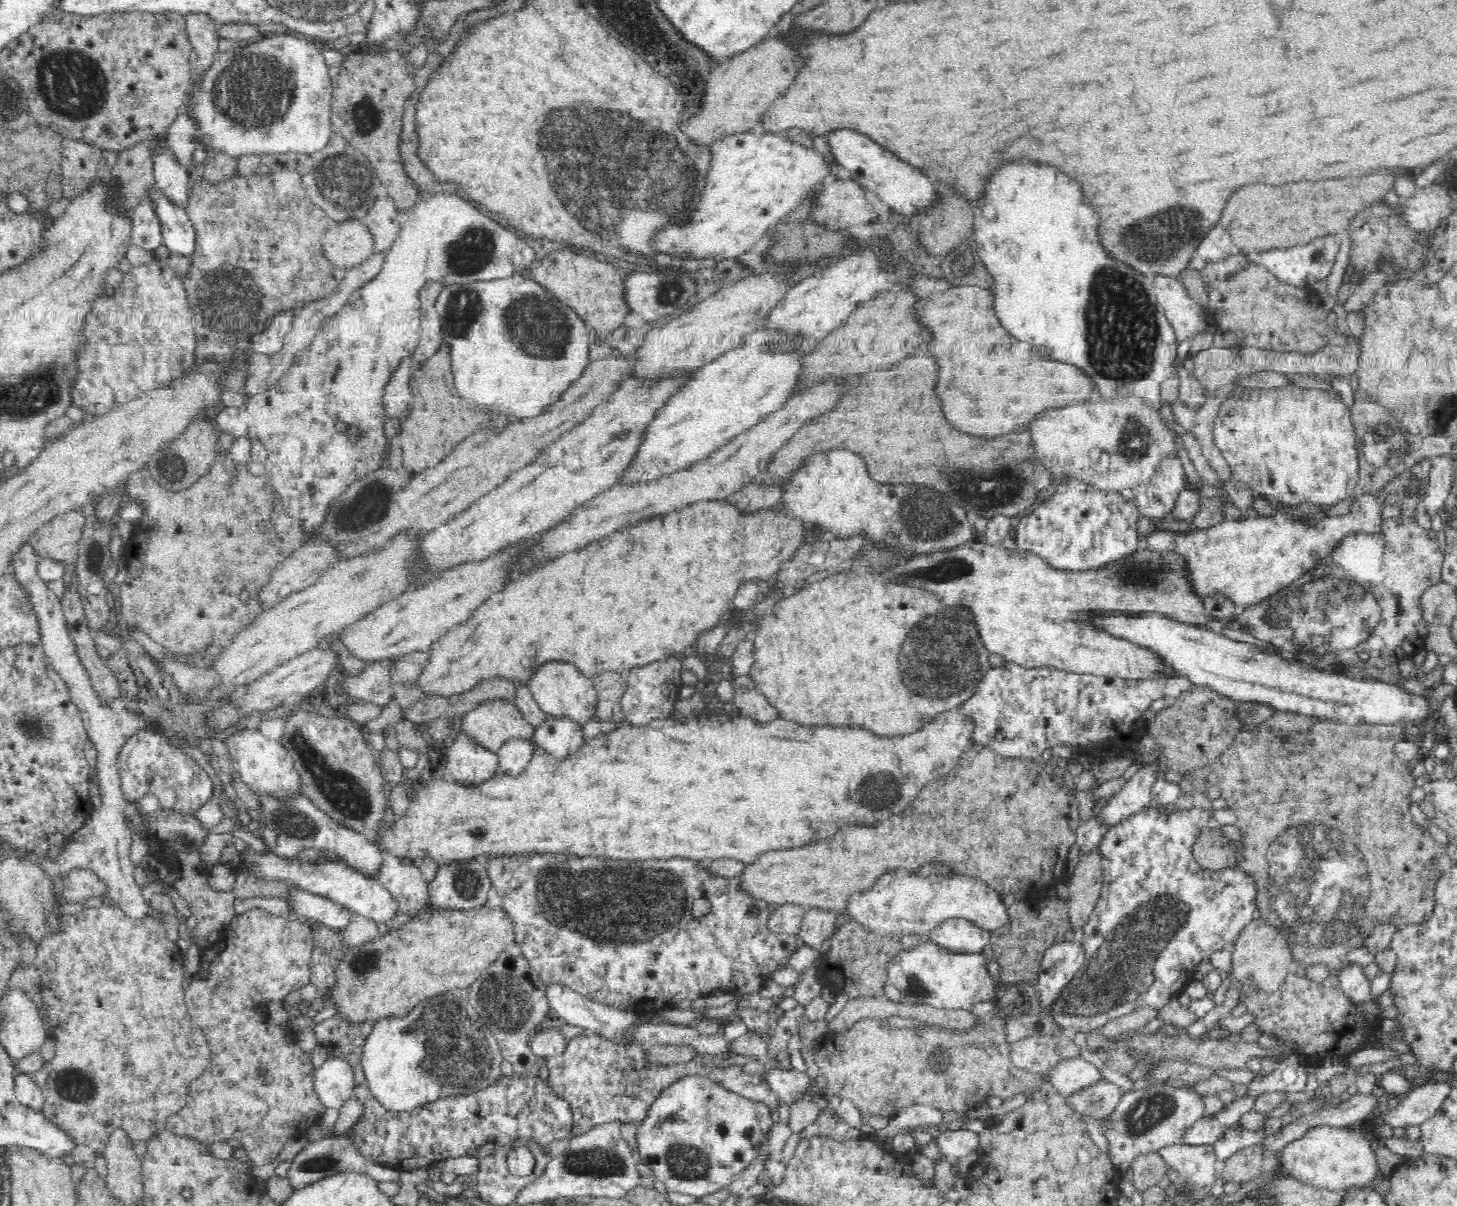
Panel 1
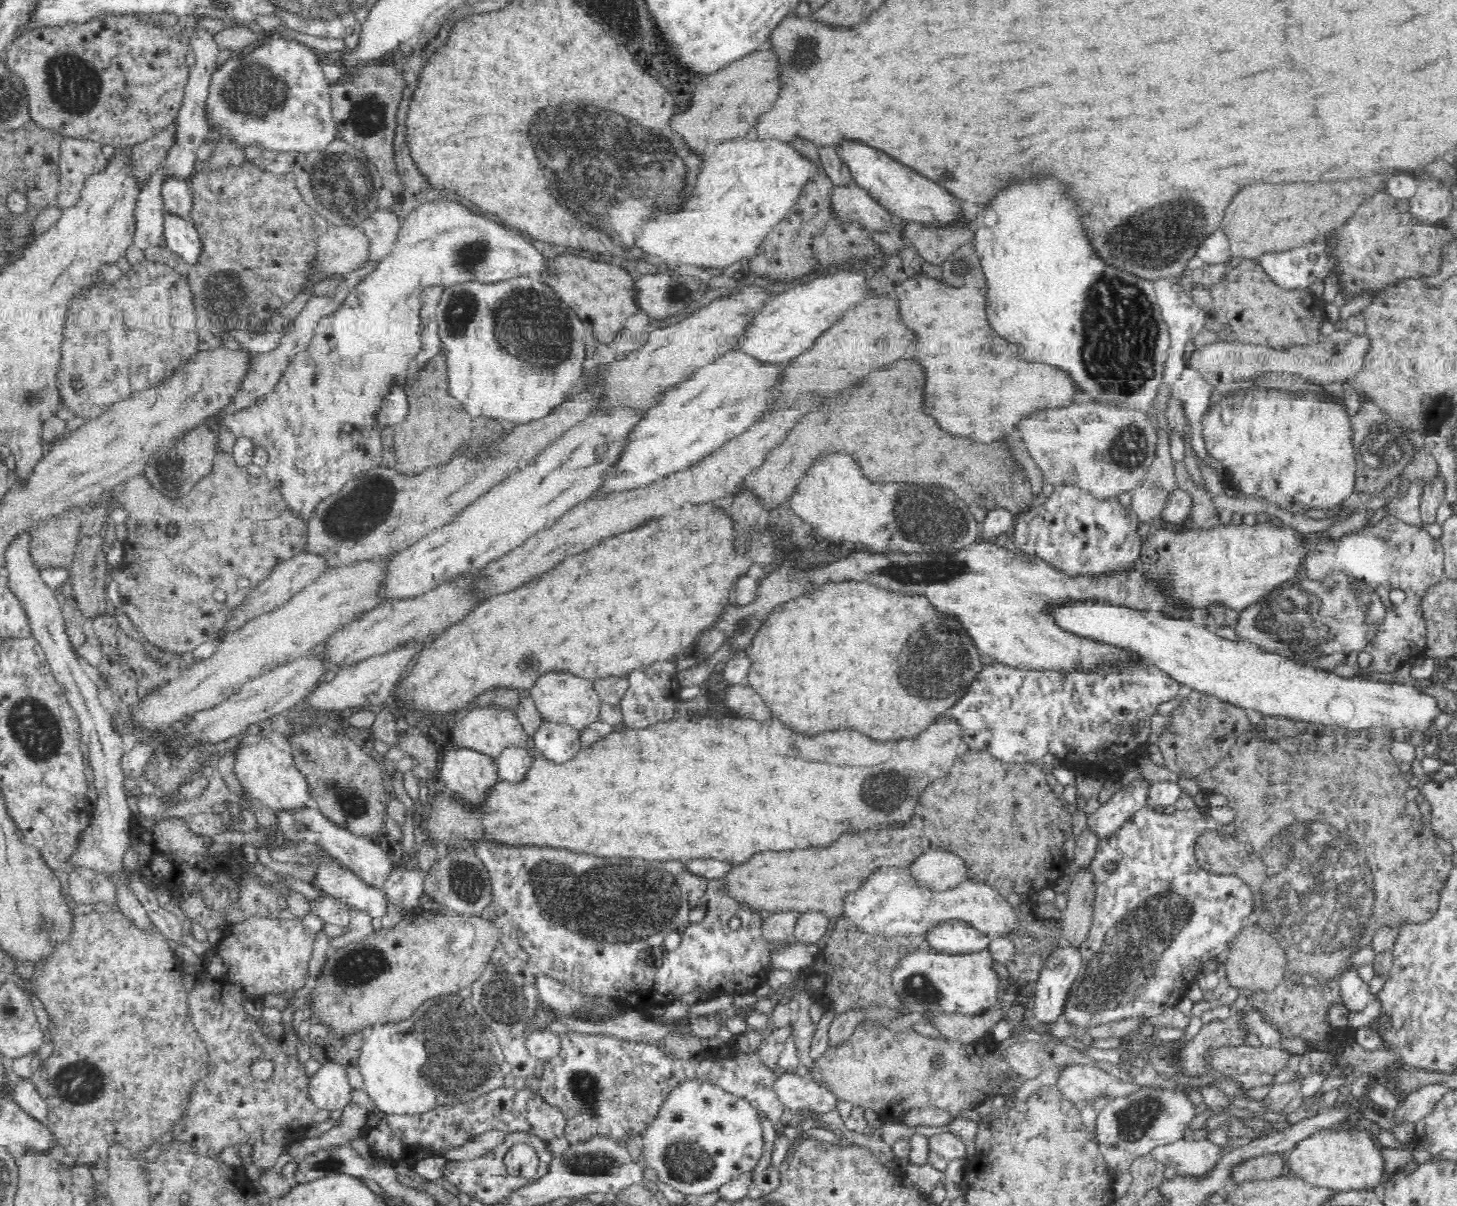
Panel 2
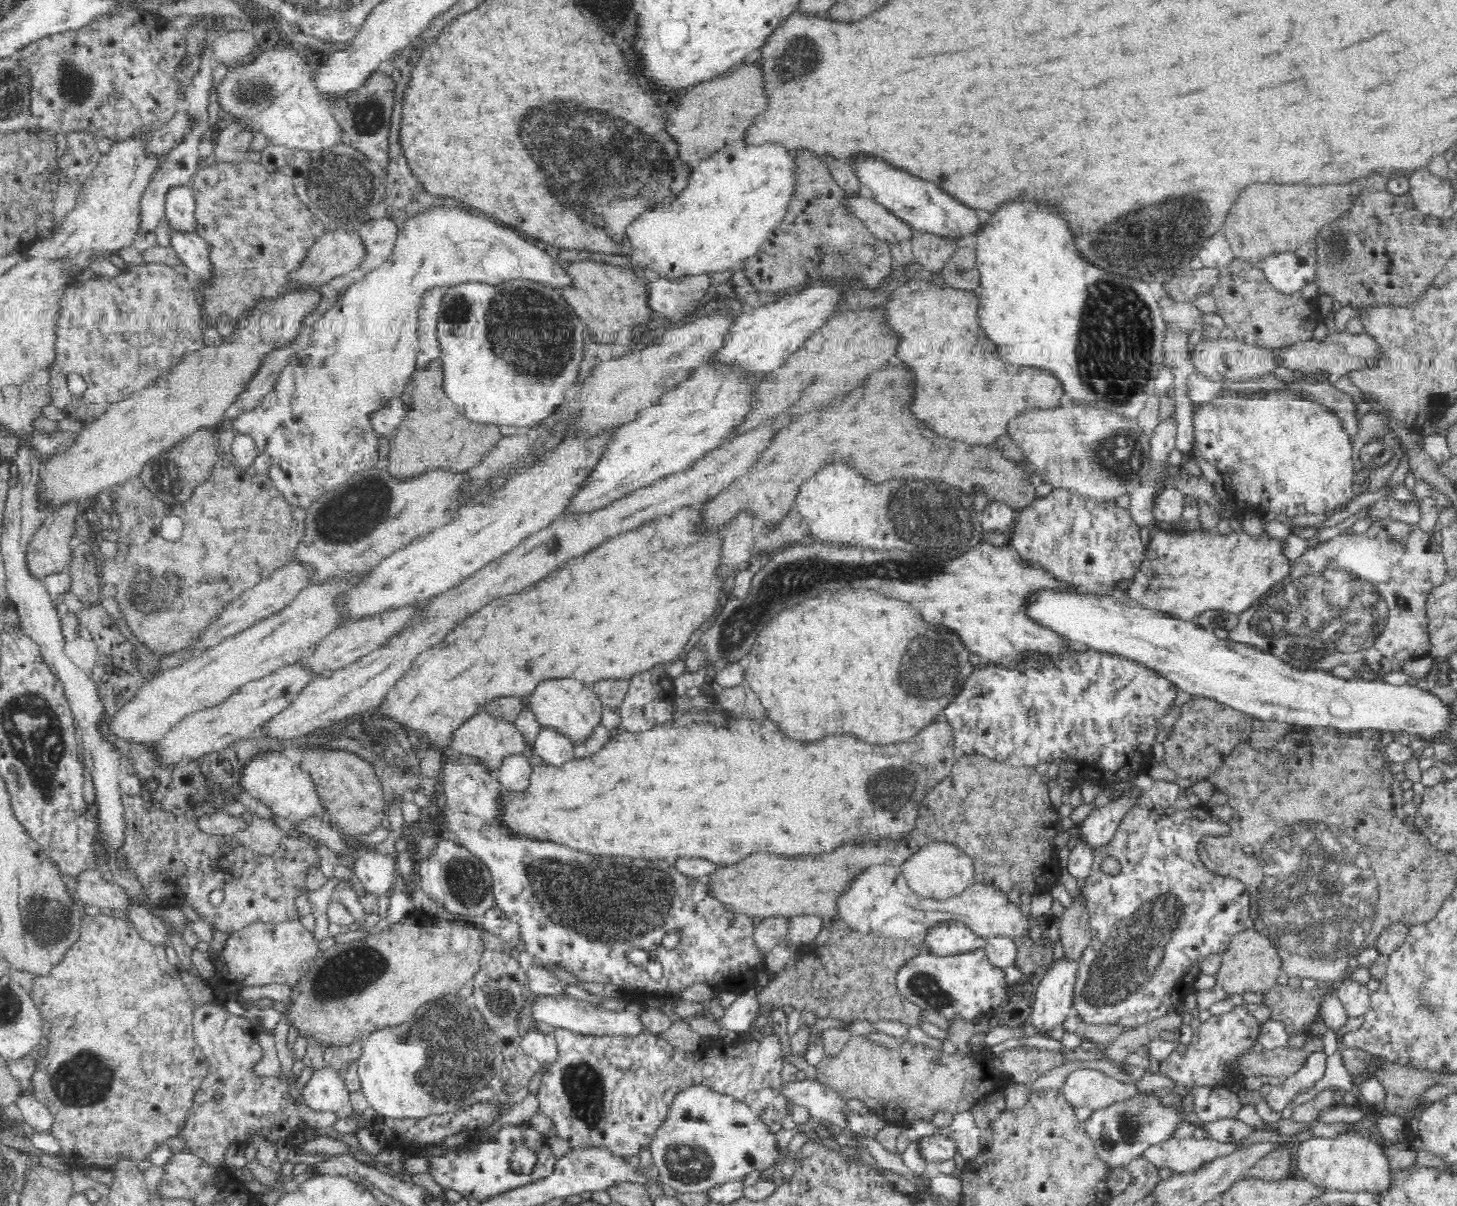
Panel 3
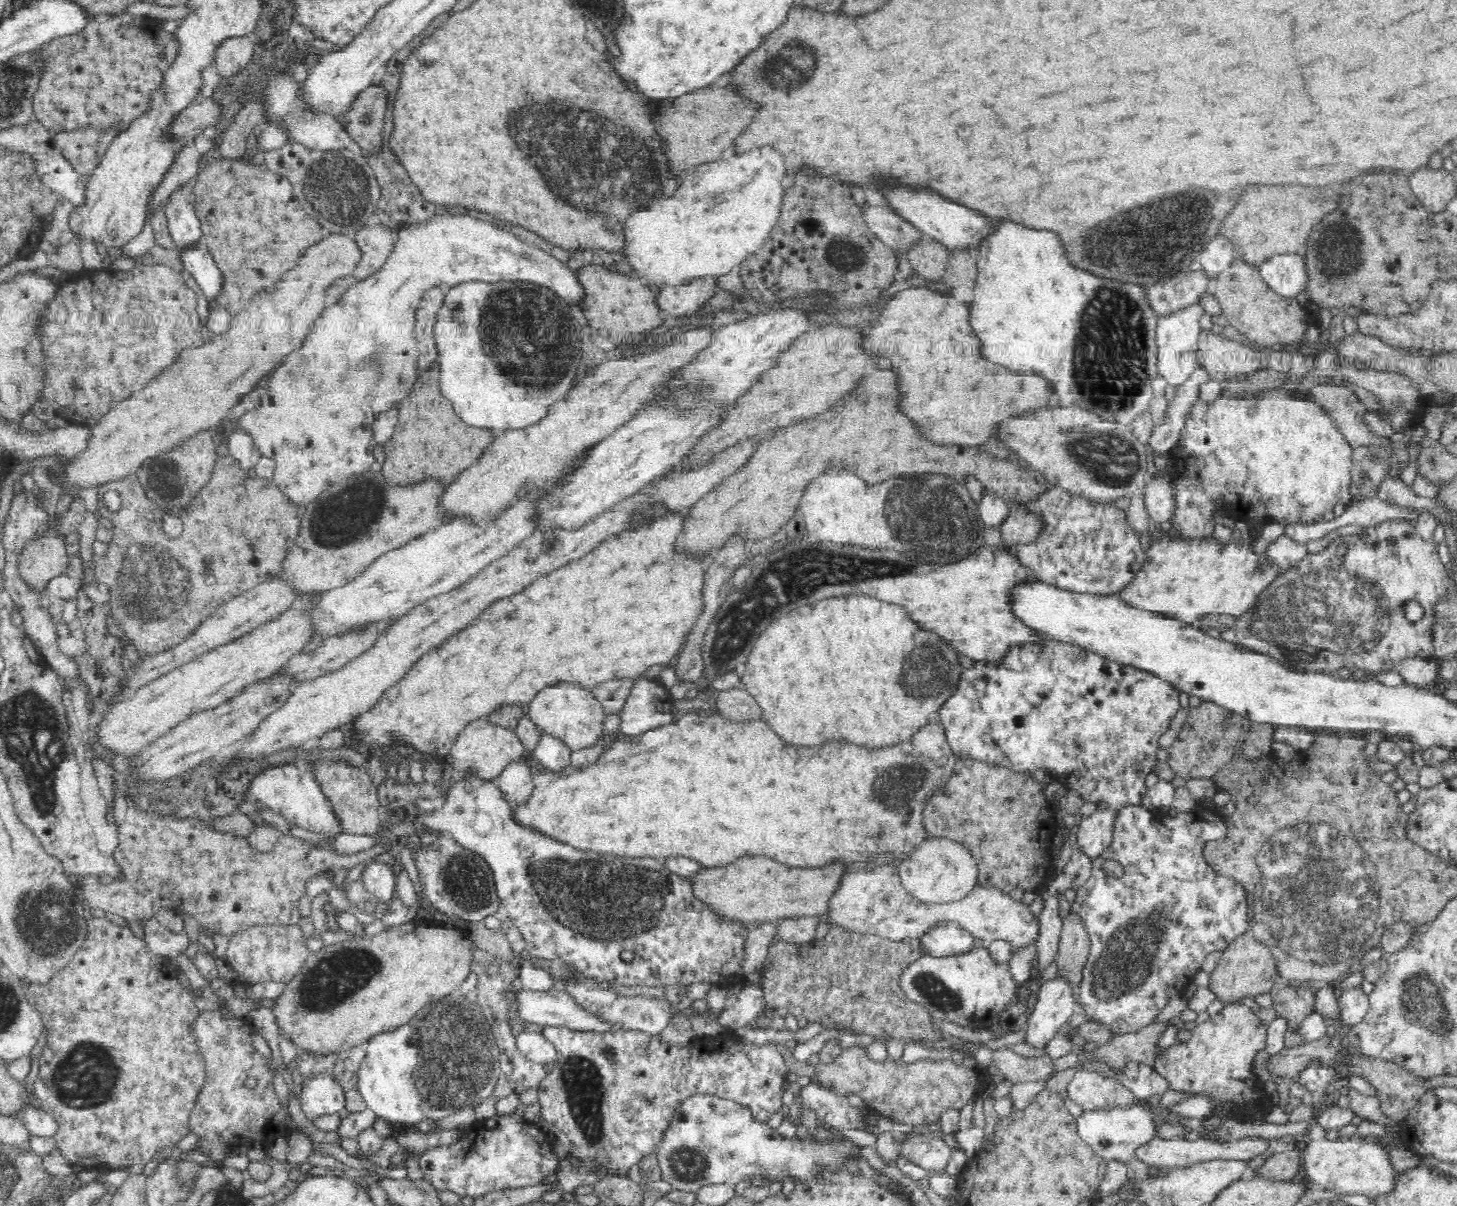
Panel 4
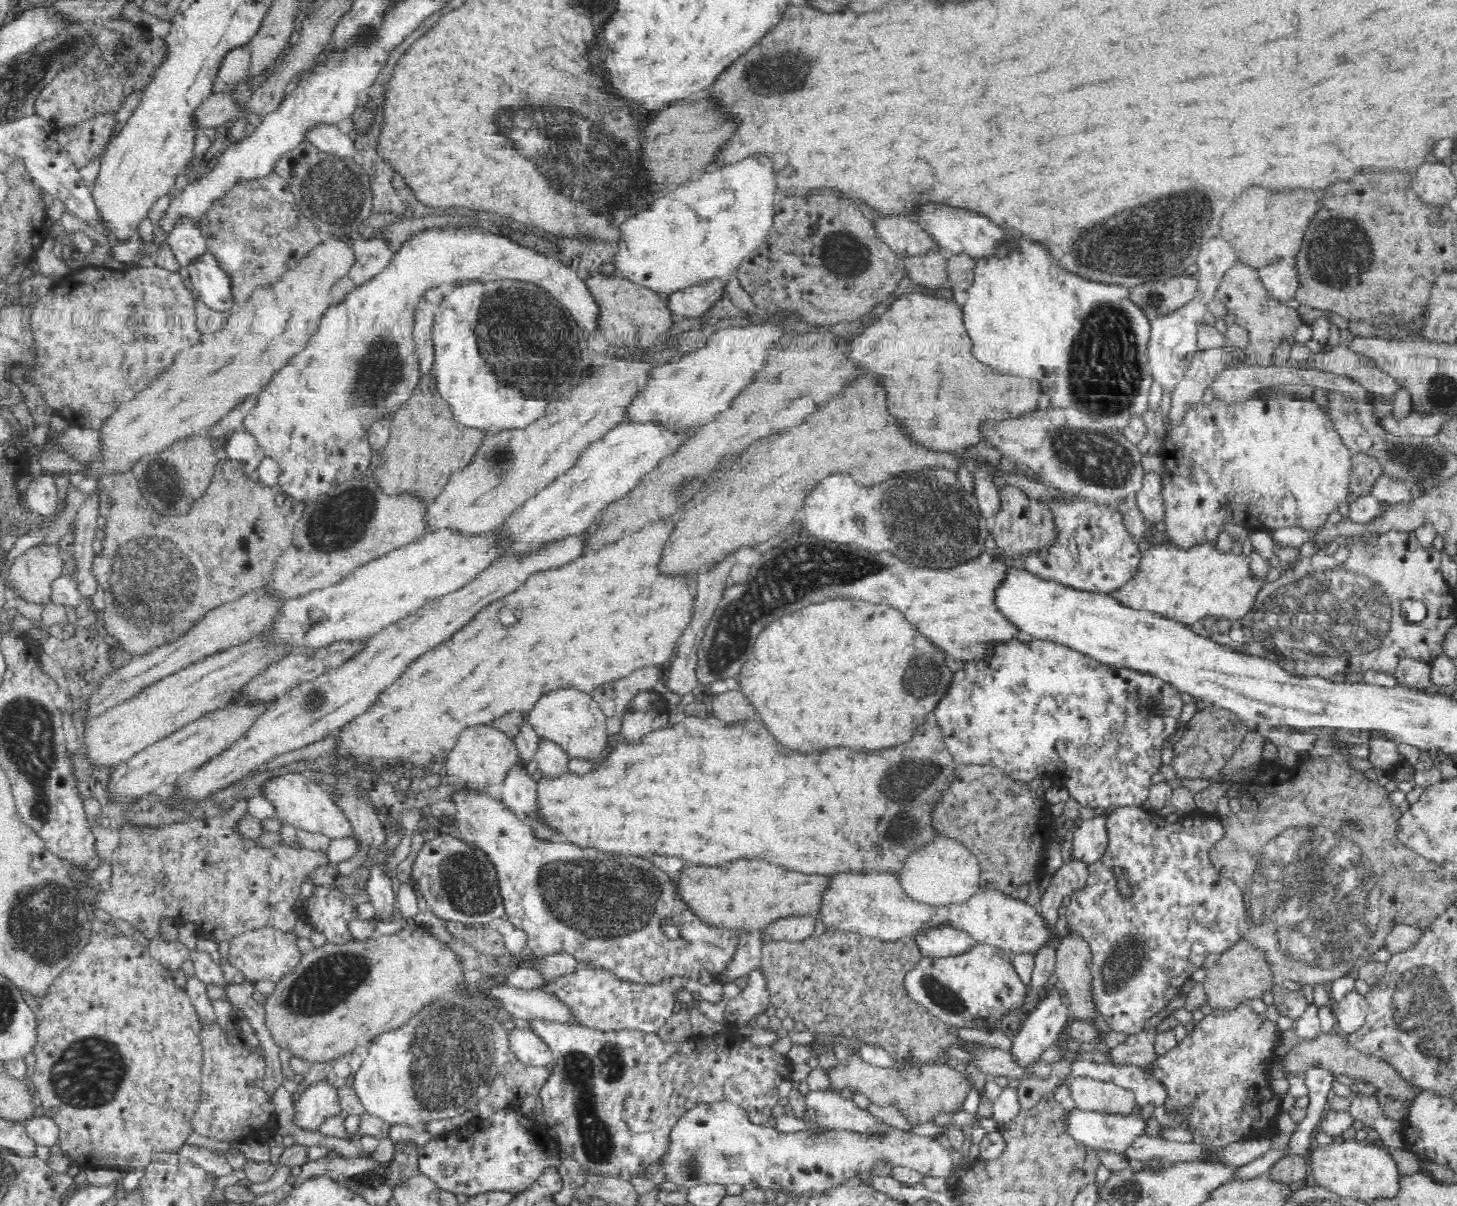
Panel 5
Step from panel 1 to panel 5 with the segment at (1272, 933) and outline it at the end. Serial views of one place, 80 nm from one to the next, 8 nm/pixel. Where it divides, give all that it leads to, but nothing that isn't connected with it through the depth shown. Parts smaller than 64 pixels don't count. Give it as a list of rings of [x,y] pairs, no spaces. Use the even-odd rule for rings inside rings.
[[[1249,935],[1236,941],[1228,950],[1221,953],[1216,964],[1207,969],[1203,987],[1208,995],[1210,1008],[1233,1009],[1249,1000],[1262,997],[1266,990],[1271,990],[1277,980],[1270,967],[1268,953],[1253,943]]]

